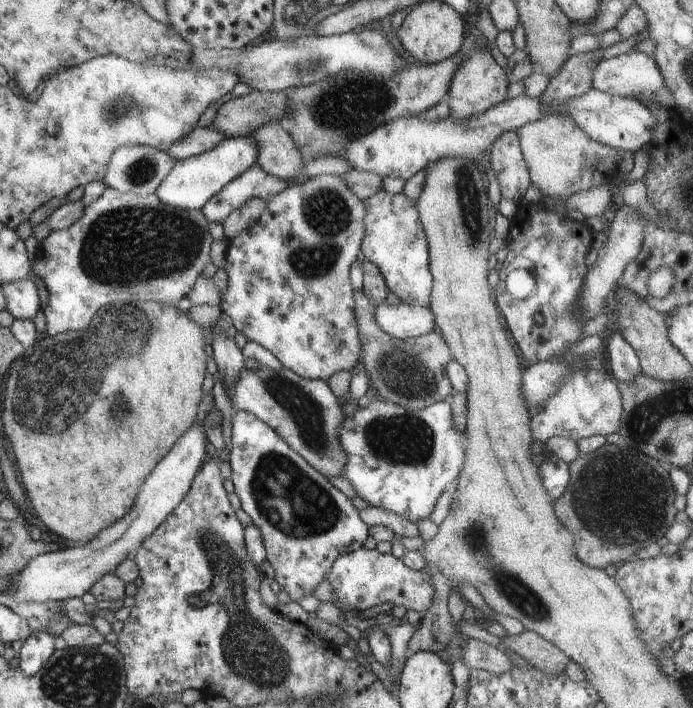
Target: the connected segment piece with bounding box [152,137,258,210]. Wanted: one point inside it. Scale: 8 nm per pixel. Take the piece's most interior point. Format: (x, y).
(191, 181)

